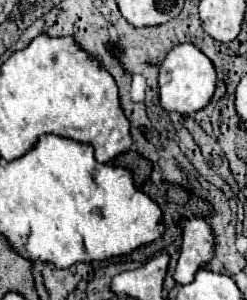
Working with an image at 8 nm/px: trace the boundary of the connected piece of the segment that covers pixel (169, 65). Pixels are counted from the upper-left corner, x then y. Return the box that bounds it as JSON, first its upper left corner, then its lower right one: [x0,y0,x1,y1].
[159,43,217,117]

